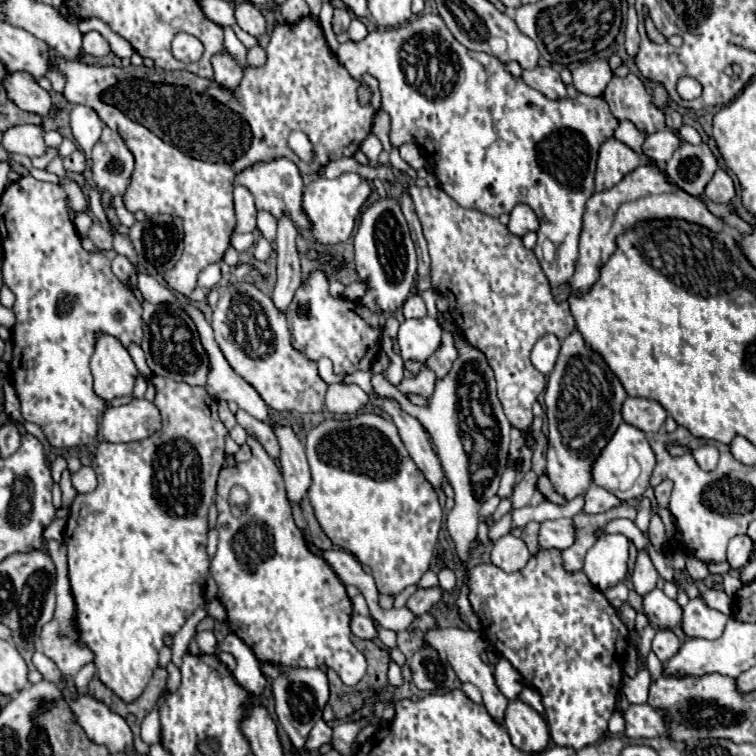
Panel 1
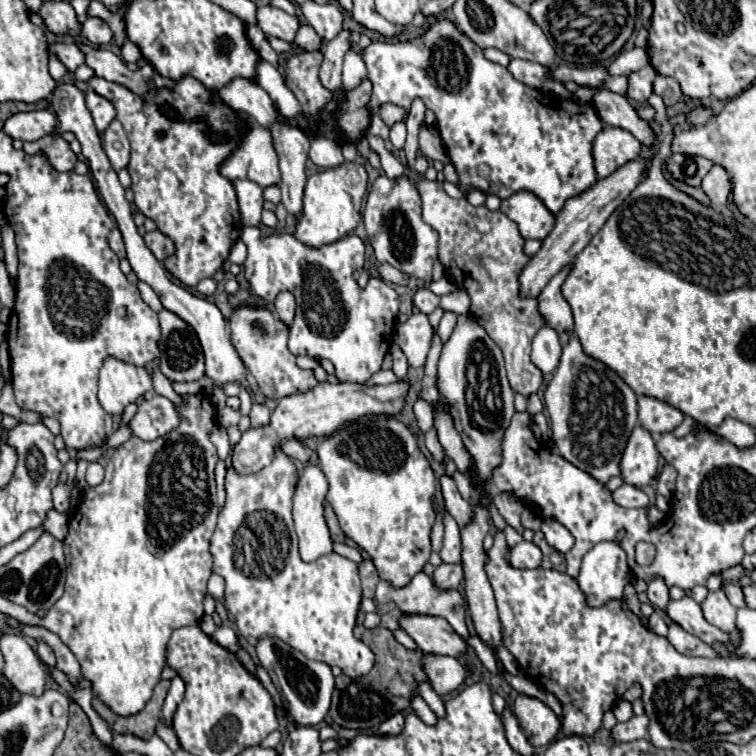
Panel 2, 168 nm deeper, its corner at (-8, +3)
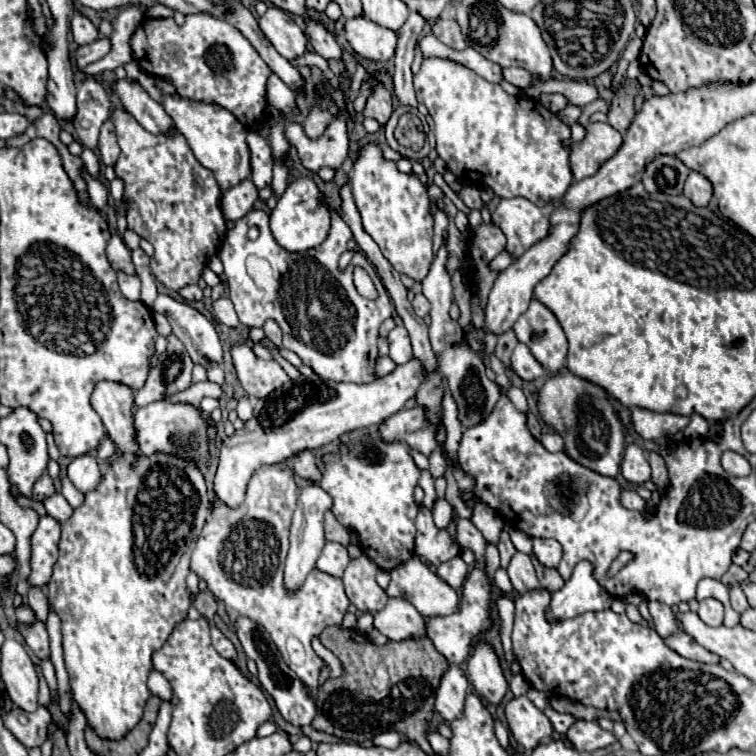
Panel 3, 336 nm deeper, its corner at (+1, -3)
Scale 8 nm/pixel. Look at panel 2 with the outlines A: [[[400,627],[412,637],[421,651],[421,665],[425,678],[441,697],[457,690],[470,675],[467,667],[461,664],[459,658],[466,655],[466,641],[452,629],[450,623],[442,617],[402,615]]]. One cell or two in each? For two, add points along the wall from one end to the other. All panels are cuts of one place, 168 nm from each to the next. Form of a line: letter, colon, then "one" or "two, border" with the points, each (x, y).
A: two, border (421, 651), (451, 655), (458, 658)

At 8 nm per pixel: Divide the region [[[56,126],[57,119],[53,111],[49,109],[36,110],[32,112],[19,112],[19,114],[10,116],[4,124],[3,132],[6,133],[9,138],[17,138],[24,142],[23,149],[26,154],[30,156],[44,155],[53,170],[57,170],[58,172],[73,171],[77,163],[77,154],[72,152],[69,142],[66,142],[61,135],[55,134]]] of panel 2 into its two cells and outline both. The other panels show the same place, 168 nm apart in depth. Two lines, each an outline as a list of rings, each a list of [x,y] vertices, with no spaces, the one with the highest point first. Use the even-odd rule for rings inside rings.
[[[49,109],[32,112],[19,112],[6,120],[3,132],[9,138],[22,142],[36,142],[48,134],[55,133],[57,119]]]
[[[48,134],[36,142],[25,142],[24,152],[30,156],[44,155],[53,170],[58,172],[73,171],[77,163],[77,154],[72,152],[70,143],[60,135]]]

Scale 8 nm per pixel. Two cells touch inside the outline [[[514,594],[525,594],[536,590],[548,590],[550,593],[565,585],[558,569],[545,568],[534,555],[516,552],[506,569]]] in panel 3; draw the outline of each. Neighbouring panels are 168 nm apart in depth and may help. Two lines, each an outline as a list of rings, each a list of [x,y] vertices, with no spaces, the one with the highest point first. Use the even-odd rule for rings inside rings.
[[[516,552],[506,571],[512,582],[514,594],[542,590],[530,555]]]
[[[530,555],[535,571],[537,573],[539,583],[542,589],[548,590],[550,593],[560,590],[565,585],[565,581],[561,578],[558,569],[545,568],[535,558],[534,555]]]

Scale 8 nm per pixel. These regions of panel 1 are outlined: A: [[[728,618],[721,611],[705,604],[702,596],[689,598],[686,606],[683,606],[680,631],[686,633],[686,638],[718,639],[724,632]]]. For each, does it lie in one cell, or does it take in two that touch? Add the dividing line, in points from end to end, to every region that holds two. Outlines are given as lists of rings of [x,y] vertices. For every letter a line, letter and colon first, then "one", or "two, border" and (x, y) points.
A: one

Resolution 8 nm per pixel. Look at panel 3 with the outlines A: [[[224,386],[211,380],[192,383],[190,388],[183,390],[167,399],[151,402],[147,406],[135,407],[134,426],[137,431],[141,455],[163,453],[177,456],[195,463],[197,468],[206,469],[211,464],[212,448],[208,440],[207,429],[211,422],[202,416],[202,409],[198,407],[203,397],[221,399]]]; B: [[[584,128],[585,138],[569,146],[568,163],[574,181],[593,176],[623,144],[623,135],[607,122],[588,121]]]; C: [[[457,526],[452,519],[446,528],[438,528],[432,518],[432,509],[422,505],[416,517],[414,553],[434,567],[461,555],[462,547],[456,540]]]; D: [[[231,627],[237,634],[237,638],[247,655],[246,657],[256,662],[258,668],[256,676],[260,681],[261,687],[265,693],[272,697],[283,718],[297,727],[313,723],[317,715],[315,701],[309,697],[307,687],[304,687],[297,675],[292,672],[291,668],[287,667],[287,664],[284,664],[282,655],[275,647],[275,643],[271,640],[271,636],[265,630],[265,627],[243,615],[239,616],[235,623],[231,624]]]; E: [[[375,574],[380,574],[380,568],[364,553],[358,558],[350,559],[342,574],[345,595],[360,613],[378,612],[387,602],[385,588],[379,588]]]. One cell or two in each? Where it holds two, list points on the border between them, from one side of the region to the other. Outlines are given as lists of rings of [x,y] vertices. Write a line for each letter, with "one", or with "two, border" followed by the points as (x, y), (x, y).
A: two, border (166, 399), (186, 400), (197, 406)
B: one
C: one
D: one
E: one

